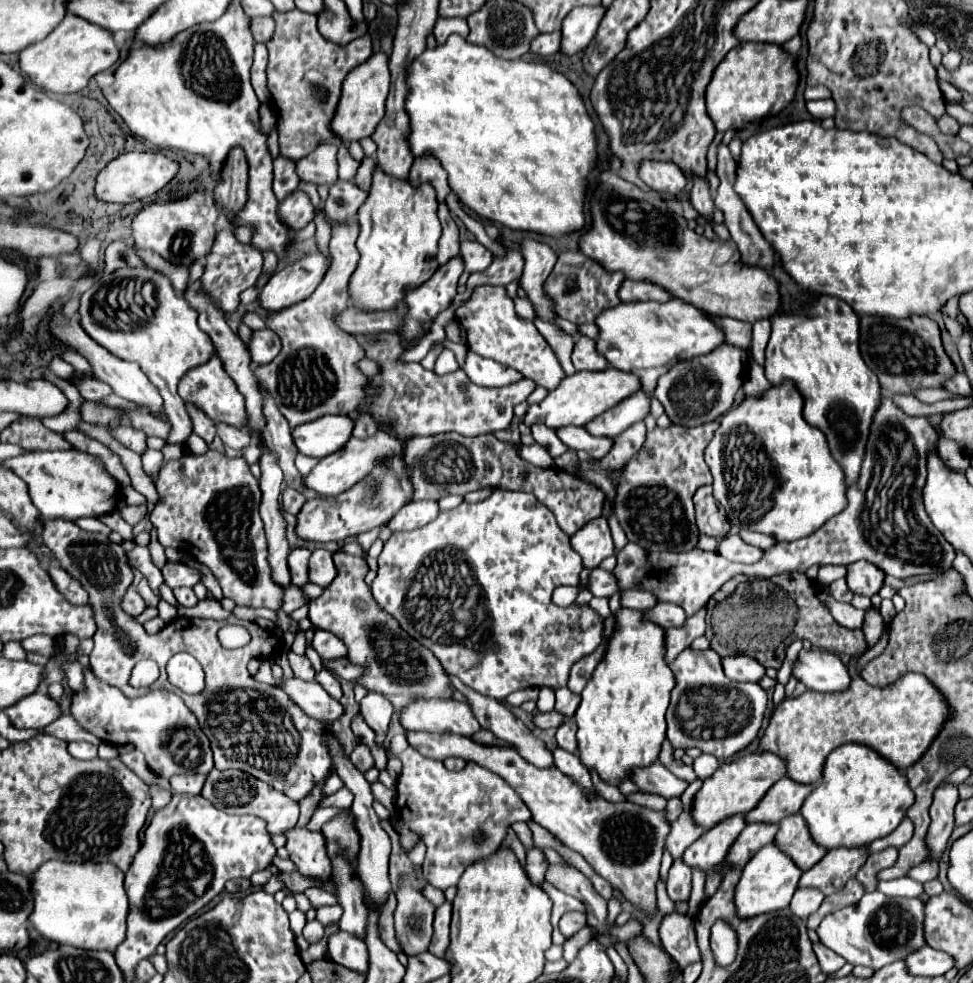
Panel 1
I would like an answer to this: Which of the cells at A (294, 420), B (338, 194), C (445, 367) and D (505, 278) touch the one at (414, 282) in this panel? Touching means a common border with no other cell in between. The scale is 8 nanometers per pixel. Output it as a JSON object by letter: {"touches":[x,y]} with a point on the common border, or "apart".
{"A":{"touches":[357,263]},"B":{"touches":[360,206]},"C":"apart","D":"apart"}

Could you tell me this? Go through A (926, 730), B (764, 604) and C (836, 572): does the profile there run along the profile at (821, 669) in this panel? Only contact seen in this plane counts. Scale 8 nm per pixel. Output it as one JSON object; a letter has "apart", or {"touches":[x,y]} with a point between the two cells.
{"A":{"touches":[835,691]},"B":{"touches":[826,650]},"C":"apart"}

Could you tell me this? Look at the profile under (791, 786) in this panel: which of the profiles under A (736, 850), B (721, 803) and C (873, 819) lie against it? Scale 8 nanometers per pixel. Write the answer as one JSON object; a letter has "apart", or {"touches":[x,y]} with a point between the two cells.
{"A":{"touches":[762,821]},"B":{"touches":[764,794]},"C":{"touches":[806,798]}}

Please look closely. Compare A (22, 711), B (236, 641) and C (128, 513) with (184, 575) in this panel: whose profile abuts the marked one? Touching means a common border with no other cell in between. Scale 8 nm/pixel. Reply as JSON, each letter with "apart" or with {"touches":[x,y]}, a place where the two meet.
{"A":"apart","B":"apart","C":"apart"}

